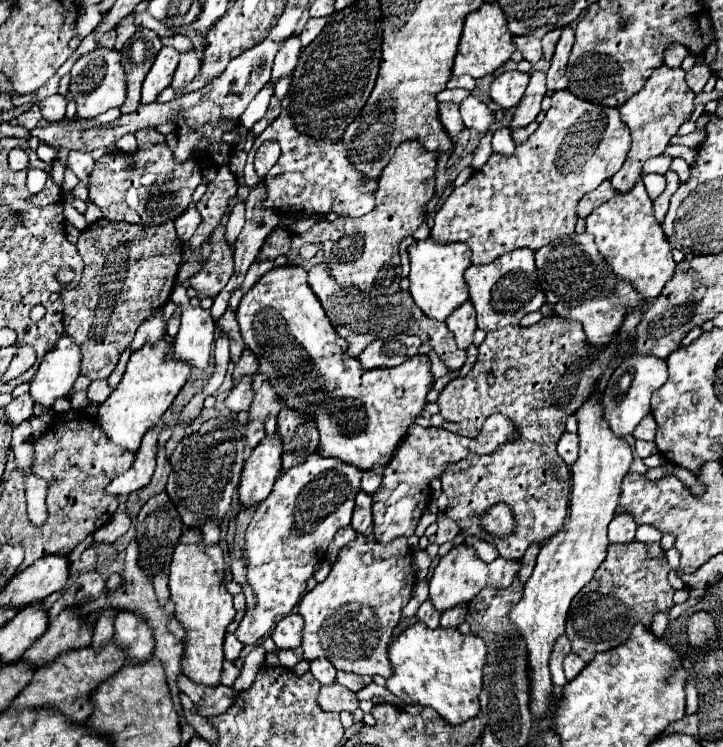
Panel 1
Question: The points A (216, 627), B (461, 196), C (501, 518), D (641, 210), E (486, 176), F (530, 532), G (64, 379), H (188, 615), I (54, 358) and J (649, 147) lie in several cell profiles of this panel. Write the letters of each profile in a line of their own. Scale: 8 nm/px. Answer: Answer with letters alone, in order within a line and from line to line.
A H
B E
C
D
F
G I
J

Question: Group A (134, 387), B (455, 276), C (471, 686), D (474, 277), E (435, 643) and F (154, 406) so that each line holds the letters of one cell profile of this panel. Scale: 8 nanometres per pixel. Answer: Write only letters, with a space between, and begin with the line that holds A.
A F
B
C E
D

